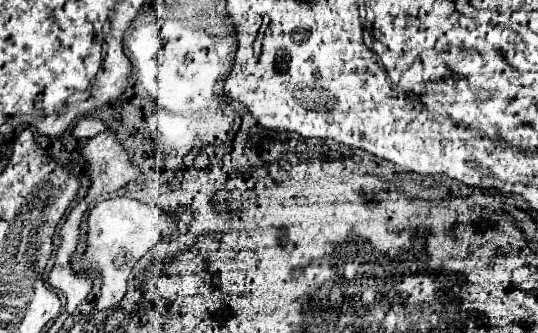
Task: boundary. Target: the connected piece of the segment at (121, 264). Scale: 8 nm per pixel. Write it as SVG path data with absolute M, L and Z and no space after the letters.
M111 197L87 211L87 249L75 261L77 273L97 275L101 277L101 297L97 301L97 309L115 307L125 291L127 291L127 277L133 265L149 251L149 247L159 243L159 227L151 209L135 199L129 197Z

